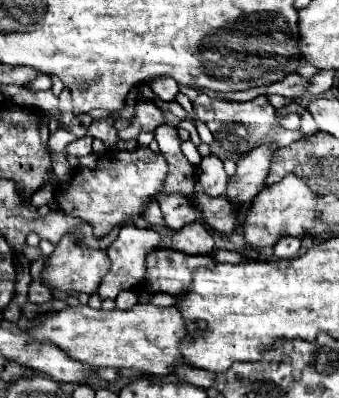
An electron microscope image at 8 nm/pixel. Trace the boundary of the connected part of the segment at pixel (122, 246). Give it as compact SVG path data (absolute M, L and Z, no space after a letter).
M123 225L117 239L107 247L109 259L111 259L111 269L109 273L103 277L97 293L107 299L115 299L119 291L125 289L135 289L137 283L141 283L145 279L147 273L147 255L153 253L157 247L161 245L161 235L155 229L139 229L135 225Z

